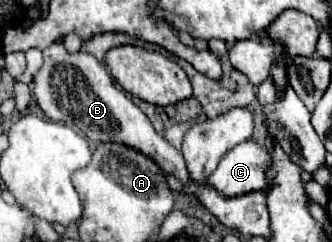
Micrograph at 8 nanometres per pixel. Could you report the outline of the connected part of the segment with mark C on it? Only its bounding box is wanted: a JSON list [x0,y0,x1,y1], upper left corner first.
[208,139,270,197]

